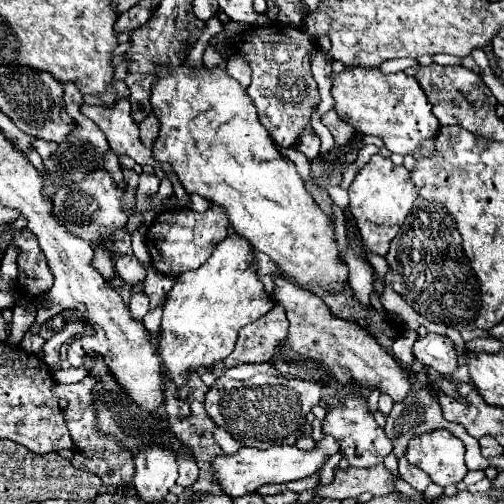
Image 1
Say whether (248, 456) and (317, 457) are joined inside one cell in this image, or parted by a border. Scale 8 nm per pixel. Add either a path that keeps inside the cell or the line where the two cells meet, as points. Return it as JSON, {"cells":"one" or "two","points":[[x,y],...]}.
{"cells":"one","points":[[283,468]]}

